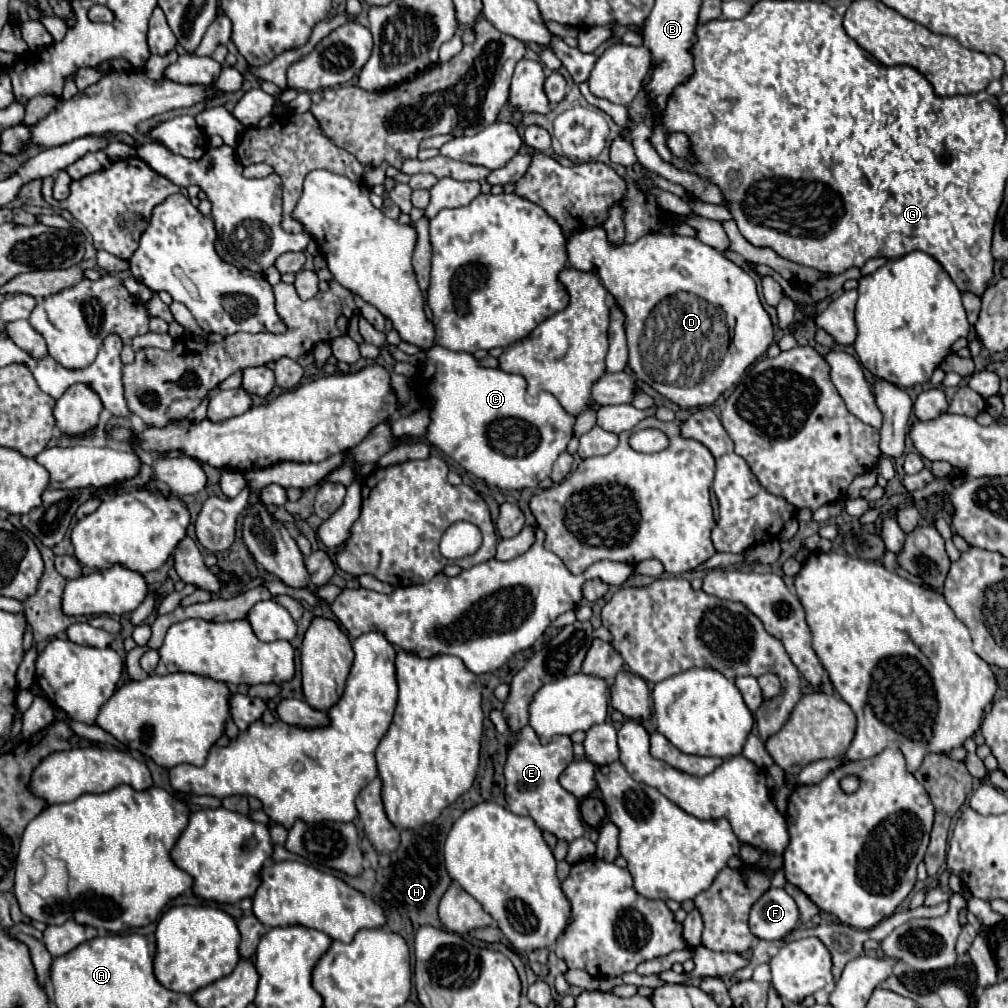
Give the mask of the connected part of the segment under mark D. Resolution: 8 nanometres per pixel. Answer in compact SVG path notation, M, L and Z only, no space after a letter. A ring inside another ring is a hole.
M596 226L574 232L568 240L566 252L568 252L568 264L578 270L590 270L590 266L598 266L598 276L604 288L616 298L616 304L624 310L626 336L630 348L628 364L634 370L636 378L650 384L654 390L658 390L662 396L666 396L680 408L698 408L714 404L720 394L740 382L744 370L752 362L756 362L762 354L766 354L768 346L774 340L772 320L758 298L756 282L750 282L752 276L746 270L738 268L734 262L730 262L724 254L720 254L712 246L700 242L698 238L686 238L676 234L670 236L648 234L634 244L612 246L606 240L604 228ZM668 346L670 346L670 362L678 360L678 364L682 364L680 378L668 378ZM712 362L716 362L718 366L714 368L714 372L710 372Z

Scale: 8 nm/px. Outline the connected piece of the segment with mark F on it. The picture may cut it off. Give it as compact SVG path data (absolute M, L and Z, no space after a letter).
M770 888L752 906L748 926L760 940L780 940L800 920L794 898L784 888Z

